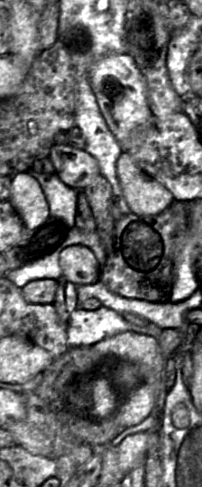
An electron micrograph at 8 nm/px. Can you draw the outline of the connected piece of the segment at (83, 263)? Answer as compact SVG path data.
M81 245L65 248L59 255L62 279L81 286L98 282L100 265L93 252Z

